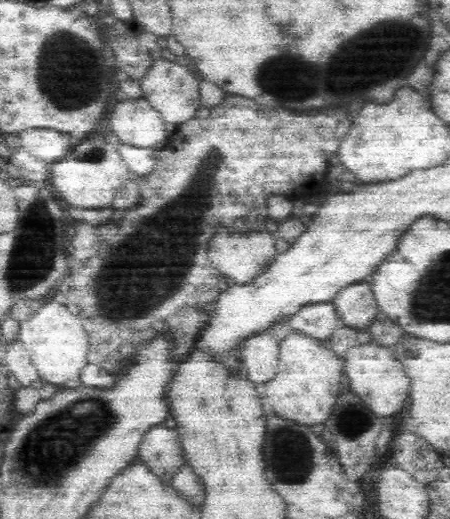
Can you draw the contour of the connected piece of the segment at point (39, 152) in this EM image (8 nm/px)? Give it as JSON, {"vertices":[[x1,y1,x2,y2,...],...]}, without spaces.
{"vertices":[[33,127,27,129,18,136,23,141,23,147,37,155,41,161,59,161,69,153,69,141,73,137,67,137,65,133,53,129]]}

